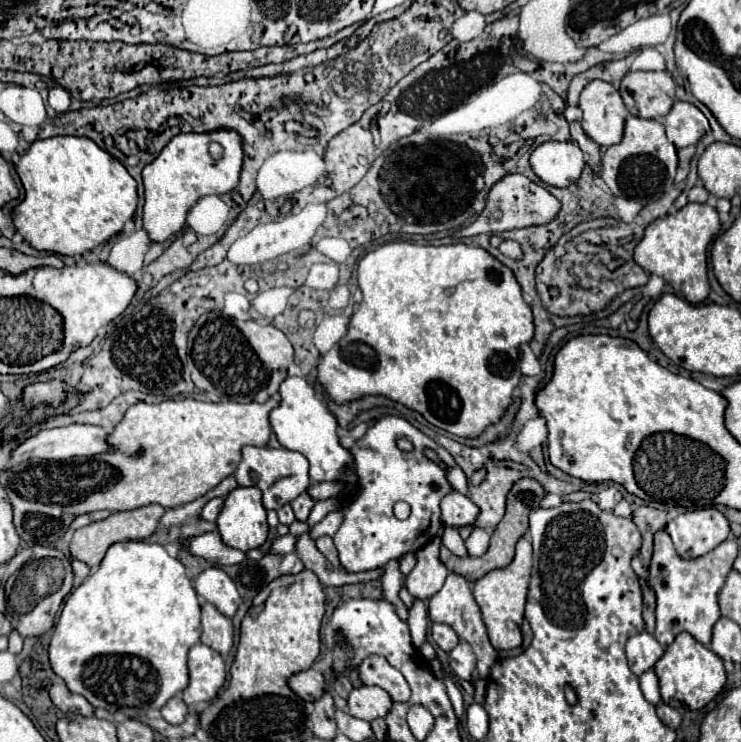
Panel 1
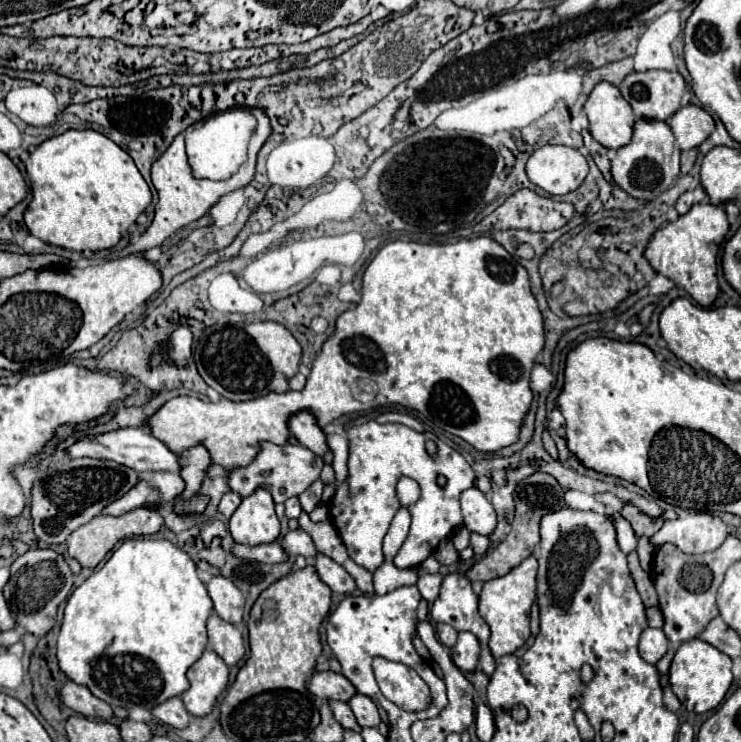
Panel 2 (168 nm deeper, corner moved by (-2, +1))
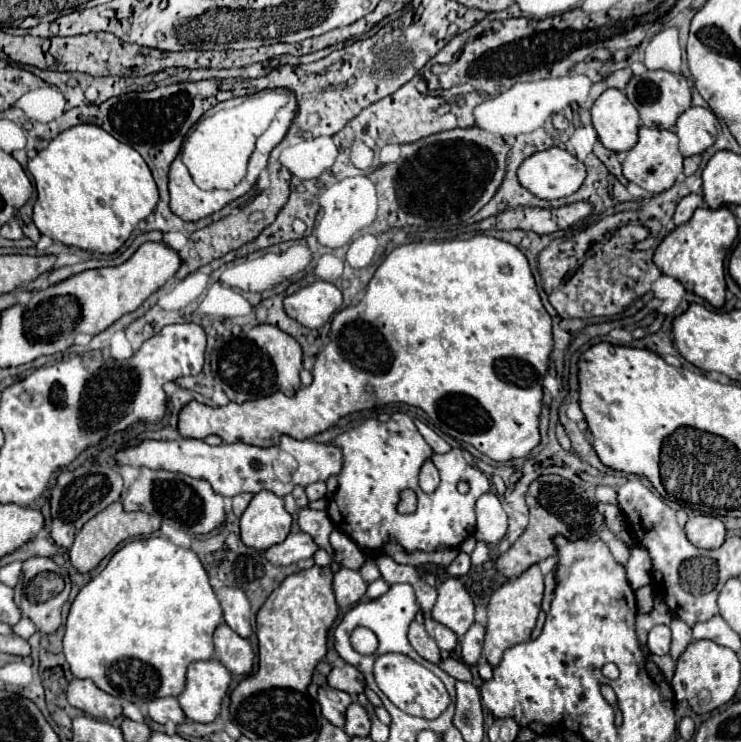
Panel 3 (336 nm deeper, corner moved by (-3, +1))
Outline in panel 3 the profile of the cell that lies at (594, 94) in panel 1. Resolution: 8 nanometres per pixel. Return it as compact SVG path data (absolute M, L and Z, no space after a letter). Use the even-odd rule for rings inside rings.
M605 90L591 108L593 128L605 148L627 152L637 144L639 112L621 90Z

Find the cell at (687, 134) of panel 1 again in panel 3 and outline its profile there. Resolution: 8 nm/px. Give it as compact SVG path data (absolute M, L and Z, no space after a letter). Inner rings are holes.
M709 108L685 110L675 124L675 132L679 136L679 152L683 156L703 154L717 138L717 124L719 120Z

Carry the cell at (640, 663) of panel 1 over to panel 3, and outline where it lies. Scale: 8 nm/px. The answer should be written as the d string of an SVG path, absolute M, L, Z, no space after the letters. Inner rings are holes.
M653 626L653 630L649 632L649 640L647 640L649 652L651 654L669 654L669 646L671 646L671 630L669 626Z

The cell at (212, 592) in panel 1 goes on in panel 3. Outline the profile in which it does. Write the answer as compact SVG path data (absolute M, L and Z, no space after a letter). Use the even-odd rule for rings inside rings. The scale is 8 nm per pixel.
M221 588L217 590L217 598L223 608L223 618L229 628L233 628L239 636L251 636L251 606L247 596L239 588Z

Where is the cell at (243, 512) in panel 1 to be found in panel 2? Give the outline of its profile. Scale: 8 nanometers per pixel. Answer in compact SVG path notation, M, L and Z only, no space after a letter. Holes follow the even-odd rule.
M266 488L254 490L242 498L236 512L230 516L230 534L234 542L246 546L270 544L280 536L280 520L274 514L274 502Z

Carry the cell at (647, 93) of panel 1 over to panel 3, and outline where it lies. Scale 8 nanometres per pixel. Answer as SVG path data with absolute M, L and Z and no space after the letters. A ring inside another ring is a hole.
M647 70L641 76L633 76L625 88L629 102L639 110L641 122L649 128L671 130L677 118L691 106L691 88L683 74L673 74L667 70Z

